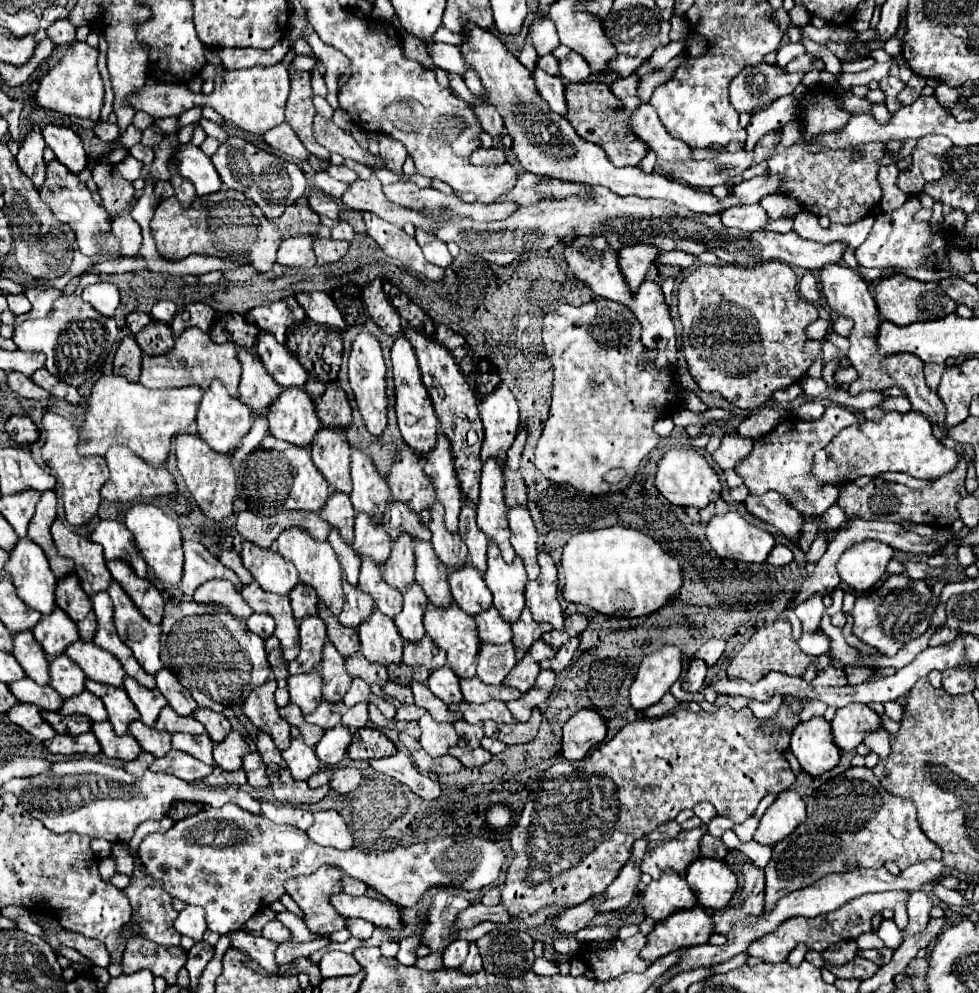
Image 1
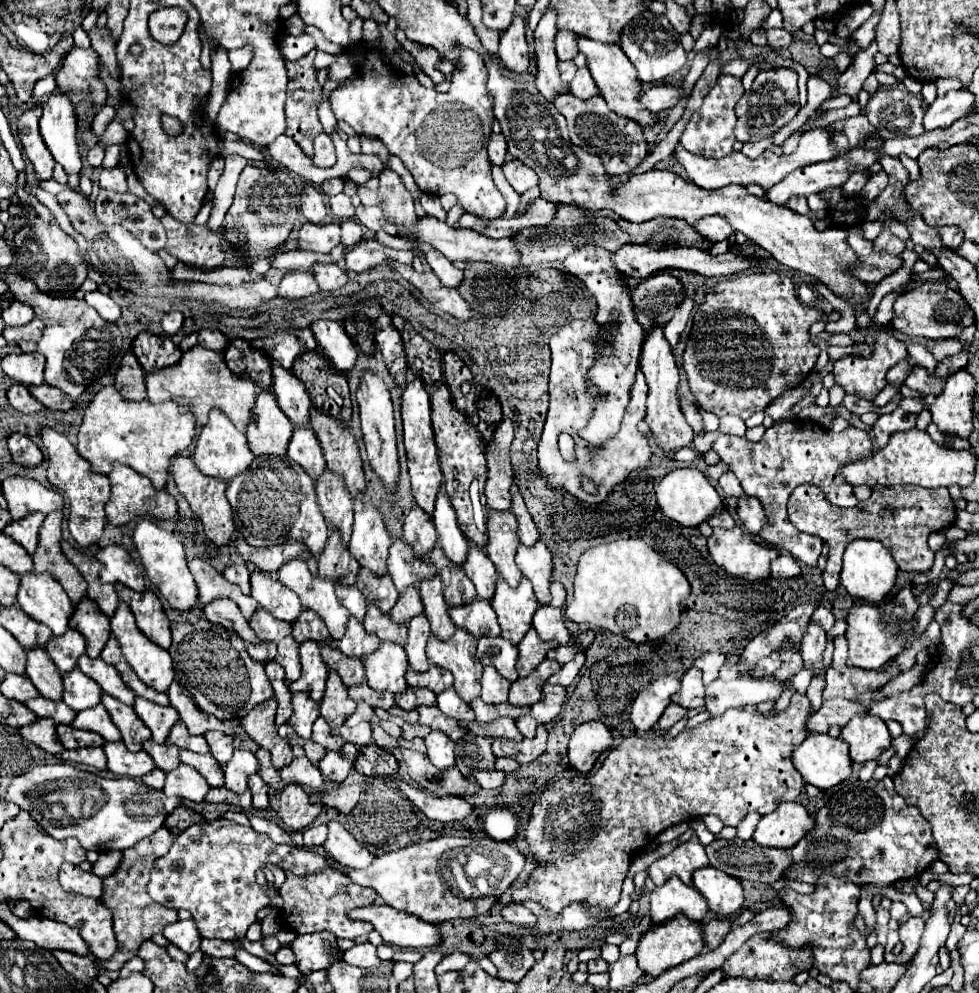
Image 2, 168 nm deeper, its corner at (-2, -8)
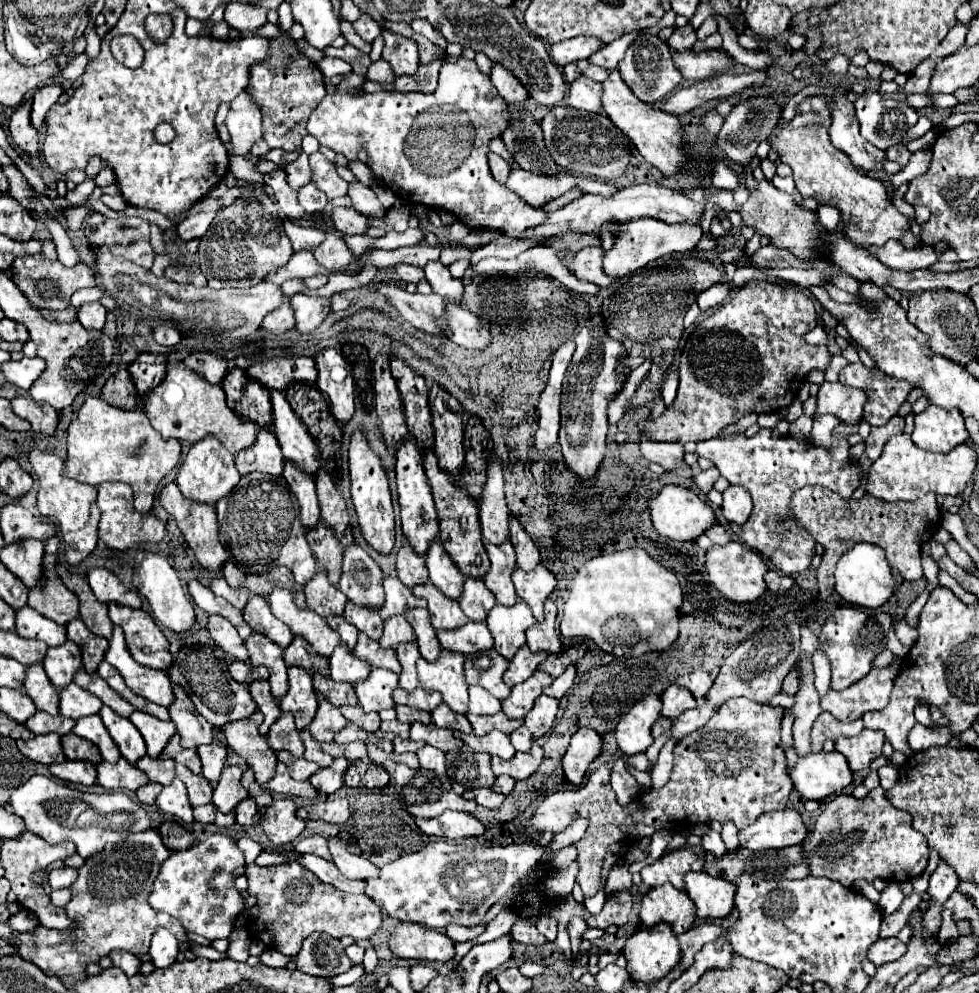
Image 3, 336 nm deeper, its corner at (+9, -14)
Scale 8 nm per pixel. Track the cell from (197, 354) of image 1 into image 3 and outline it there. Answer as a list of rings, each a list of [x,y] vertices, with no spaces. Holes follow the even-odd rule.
[[[171,365],[167,369],[161,385],[151,391],[151,395],[143,401],[141,407],[149,417],[151,425],[163,435],[163,439],[197,443],[207,435],[213,435],[225,445],[231,455],[251,447],[257,439],[257,425],[237,419],[237,415],[227,409],[225,391],[221,385],[211,385],[203,381],[195,371],[181,365]]]

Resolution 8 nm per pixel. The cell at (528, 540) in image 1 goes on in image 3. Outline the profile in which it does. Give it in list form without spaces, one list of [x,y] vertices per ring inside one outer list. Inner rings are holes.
[[[537,565],[533,571],[515,569],[513,583],[517,589],[517,597],[531,607],[535,619],[541,623],[543,621],[543,603],[547,601],[547,597],[553,593],[553,589],[557,585],[557,579],[553,577],[553,573],[547,571],[543,565]]]

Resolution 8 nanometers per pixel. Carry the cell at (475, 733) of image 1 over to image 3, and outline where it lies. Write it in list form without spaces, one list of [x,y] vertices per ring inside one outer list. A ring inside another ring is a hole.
[[[463,745],[461,751],[447,753],[447,779],[457,795],[479,787],[493,787],[495,775],[491,771],[491,757]]]

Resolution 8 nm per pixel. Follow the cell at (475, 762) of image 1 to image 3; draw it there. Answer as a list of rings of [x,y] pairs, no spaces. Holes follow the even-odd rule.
[[[481,789],[481,791],[475,791],[475,803],[477,805],[483,805],[487,809],[497,809],[501,807],[501,803],[505,801],[503,795],[495,793],[493,789]]]

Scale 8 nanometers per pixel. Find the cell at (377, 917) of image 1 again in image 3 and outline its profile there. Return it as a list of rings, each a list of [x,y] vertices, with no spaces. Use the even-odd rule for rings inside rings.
[[[401,923],[393,931],[389,947],[401,959],[439,963],[449,963],[455,959],[455,943],[447,935],[413,923]]]

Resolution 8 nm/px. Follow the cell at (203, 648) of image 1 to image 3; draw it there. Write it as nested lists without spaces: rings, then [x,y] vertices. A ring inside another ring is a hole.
[[[199,647],[199,649],[181,649],[173,659],[173,667],[167,671],[175,685],[181,685],[185,687],[185,691],[189,691],[189,699],[193,699],[195,709],[215,727],[223,727],[225,723],[251,717],[257,711],[257,705],[253,703],[249,689],[241,683],[253,683],[259,679],[267,679],[269,675],[265,667],[249,667],[247,663],[233,661],[229,665],[229,675],[237,681],[233,683],[225,679],[225,669],[227,663],[219,647]]]

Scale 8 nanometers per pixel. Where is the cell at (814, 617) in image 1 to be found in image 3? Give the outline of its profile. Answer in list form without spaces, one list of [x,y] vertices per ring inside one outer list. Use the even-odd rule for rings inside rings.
[[[809,657],[803,659],[801,663],[801,689],[795,695],[795,705],[791,709],[795,723],[793,723],[793,749],[795,753],[809,755],[811,753],[811,725],[813,721],[821,715],[821,705],[819,705],[819,695],[813,685],[813,663]]]

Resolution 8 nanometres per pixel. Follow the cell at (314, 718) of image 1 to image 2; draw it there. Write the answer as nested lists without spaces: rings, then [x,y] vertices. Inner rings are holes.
[[[318,717],[314,723],[314,731],[312,731],[312,739],[320,745],[324,745],[326,749],[340,749],[340,745],[344,745],[344,739],[340,735],[334,735],[328,721],[324,717]]]

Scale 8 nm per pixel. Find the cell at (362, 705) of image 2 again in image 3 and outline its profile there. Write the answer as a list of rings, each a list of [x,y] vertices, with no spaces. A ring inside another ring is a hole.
[[[347,723],[347,727],[339,731],[335,739],[335,743],[351,743],[351,741],[367,741],[367,733],[361,731],[361,727],[357,727],[355,723]]]

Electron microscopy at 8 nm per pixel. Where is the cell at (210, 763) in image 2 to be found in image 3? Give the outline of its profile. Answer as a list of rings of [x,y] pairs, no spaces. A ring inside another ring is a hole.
[[[177,765],[177,779],[181,779],[185,783],[191,807],[199,807],[199,805],[211,803],[213,789],[209,787],[209,783],[205,783],[205,779],[201,775],[193,775],[187,767]]]

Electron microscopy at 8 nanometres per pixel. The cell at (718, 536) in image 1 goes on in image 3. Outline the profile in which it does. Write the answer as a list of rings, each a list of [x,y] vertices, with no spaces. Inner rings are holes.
[[[731,541],[725,547],[713,545],[713,549],[707,551],[705,567],[707,567],[711,583],[729,601],[735,601],[735,603],[753,603],[753,601],[757,601],[767,591],[767,585],[763,581],[763,575],[769,571],[767,563],[763,561],[763,557],[757,551],[745,547],[745,545],[737,543],[737,541]]]

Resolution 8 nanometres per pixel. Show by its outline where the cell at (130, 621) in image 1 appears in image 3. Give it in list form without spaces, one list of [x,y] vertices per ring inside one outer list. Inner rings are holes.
[[[113,627],[113,637],[109,641],[105,661],[121,673],[127,687],[131,691],[135,691],[137,695],[141,695],[157,705],[163,705],[163,707],[169,707],[175,701],[173,683],[167,677],[167,673],[153,671],[151,667],[141,667],[127,651],[121,627]]]

